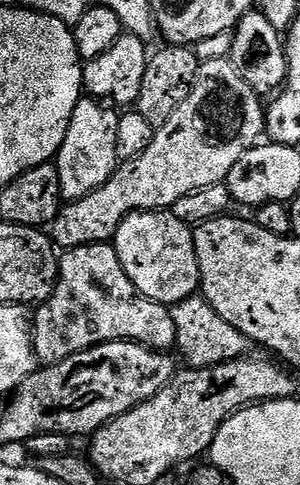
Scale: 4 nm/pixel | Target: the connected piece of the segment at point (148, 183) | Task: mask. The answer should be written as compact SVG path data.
M231 57L201 62L196 87L182 100L178 112L153 133L150 148L134 160L120 162L102 188L77 202L61 205L58 216L50 224L50 237L61 251L99 242L111 243L118 224L126 216L143 210L171 211L182 196L227 183L230 168L248 150L254 149L265 134L265 103L242 80Z

